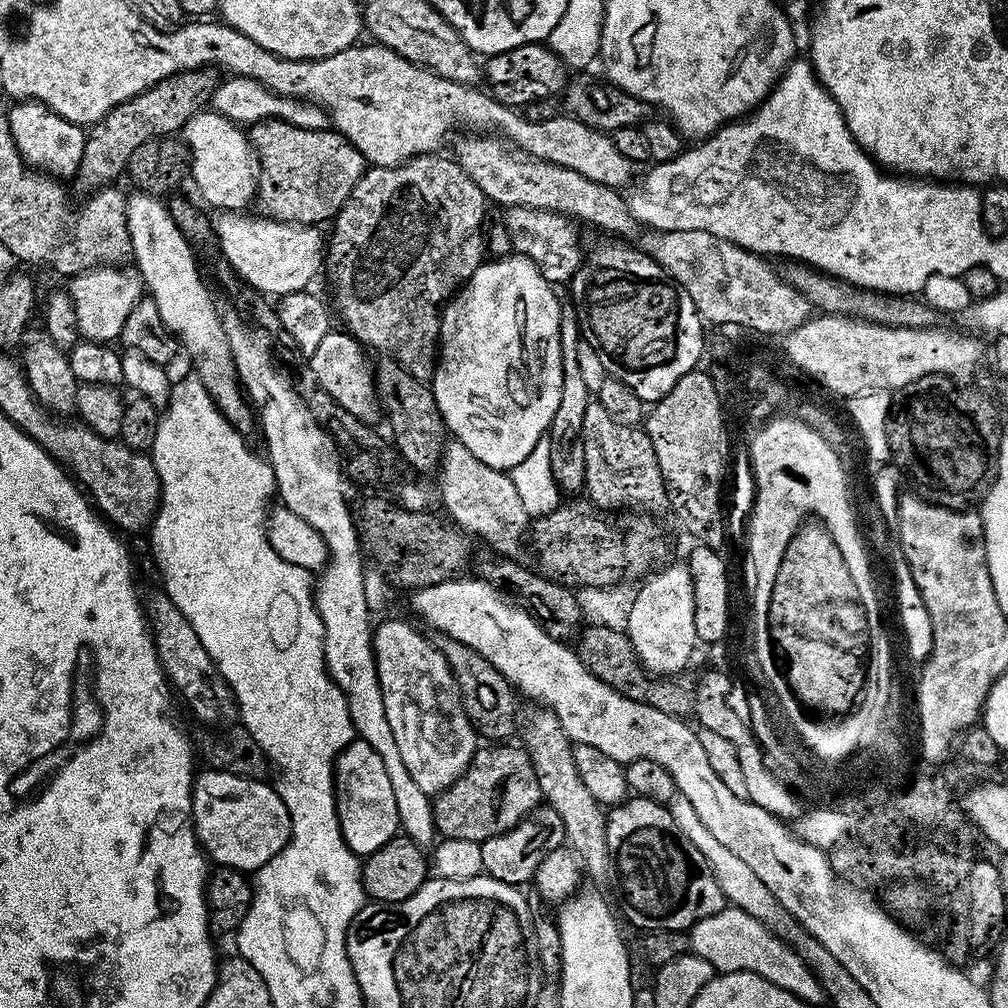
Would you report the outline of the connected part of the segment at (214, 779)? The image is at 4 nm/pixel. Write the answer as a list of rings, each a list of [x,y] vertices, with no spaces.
[[[203,769],[192,785],[192,824],[205,855],[219,867],[255,873],[288,844],[292,819],[275,787],[264,780],[234,775],[225,769]]]

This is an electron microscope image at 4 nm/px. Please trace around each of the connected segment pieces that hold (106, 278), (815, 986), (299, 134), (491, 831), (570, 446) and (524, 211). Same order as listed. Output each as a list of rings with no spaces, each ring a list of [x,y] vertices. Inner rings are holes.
[[[101,266],[91,268],[67,281],[66,290],[72,295],[74,314],[78,316],[78,330],[86,340],[112,342],[126,326],[130,310],[145,295],[144,282],[132,266]]]
[[[725,906],[713,916],[702,918],[690,929],[690,948],[695,955],[706,958],[717,973],[753,972],[810,1006],[825,1003],[824,987],[802,957],[761,920],[746,914],[746,910]]]
[[[261,120],[259,124],[251,125],[250,143],[258,161],[255,203],[260,204],[265,217],[284,220],[288,224],[320,226],[323,220],[331,221],[366,171],[366,161],[360,151],[340,132],[327,127],[299,128],[297,124],[288,124],[285,120]]]
[[[480,746],[467,772],[461,774],[449,788],[433,799],[436,831],[445,840],[466,838],[480,845],[514,826],[523,816],[529,816],[542,804],[538,774],[525,749],[508,746]]]
[[[570,302],[560,306],[560,349],[562,350],[562,398],[558,398],[558,410],[550,422],[546,435],[550,442],[550,470],[561,493],[576,494],[584,488],[586,478],[586,456],[582,442],[582,418],[590,402],[590,393],[586,381],[582,379],[582,370],[578,367],[578,346],[582,342],[580,326],[576,323],[576,307]]]
[[[510,208],[504,212],[506,230],[510,230],[513,253],[525,256],[553,286],[567,285],[572,275],[580,269],[580,232],[577,221],[558,212],[537,208]]]

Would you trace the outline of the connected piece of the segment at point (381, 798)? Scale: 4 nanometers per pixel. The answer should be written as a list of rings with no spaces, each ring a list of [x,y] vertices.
[[[354,738],[348,743],[334,765],[334,787],[336,789],[336,813],[342,830],[342,838],[346,846],[357,857],[363,858],[378,850],[386,842],[390,842],[396,825],[399,825],[398,806],[394,806],[394,790],[390,787],[390,777],[386,775],[386,766],[382,766],[382,758],[378,750],[374,750],[364,740]]]

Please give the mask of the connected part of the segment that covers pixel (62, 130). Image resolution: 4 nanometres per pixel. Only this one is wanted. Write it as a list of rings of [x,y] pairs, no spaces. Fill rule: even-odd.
[[[21,100],[11,106],[13,108],[7,109],[8,129],[25,164],[49,176],[75,177],[78,166],[82,162],[85,129],[54,114],[45,104],[39,104],[37,100]]]

